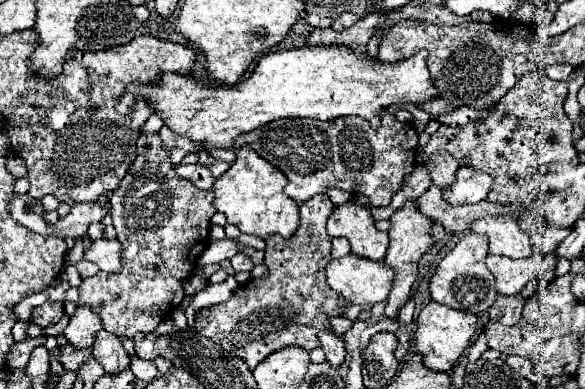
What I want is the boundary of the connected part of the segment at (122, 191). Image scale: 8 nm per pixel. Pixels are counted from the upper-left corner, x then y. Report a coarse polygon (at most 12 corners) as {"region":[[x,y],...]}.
{"region":[[158,133],[110,197],[122,267],[78,287],[118,337],[152,333],[210,243],[214,191]]}

